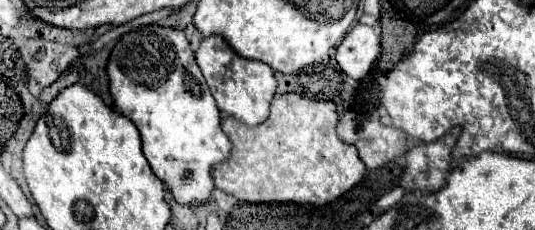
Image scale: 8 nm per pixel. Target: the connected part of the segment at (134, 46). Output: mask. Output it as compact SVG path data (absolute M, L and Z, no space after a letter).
M141 25L139 29L125 33L125 37L121 39L125 41L115 43L107 61L109 95L113 99L113 105L119 109L121 115L131 119L133 125L139 129L143 153L153 173L163 183L167 183L173 197L183 205L189 205L193 201L195 205L199 205L209 199L209 193L213 189L209 169L229 157L231 141L221 131L221 125L219 125L221 113L195 63L189 41L181 29L161 27L161 25Z

